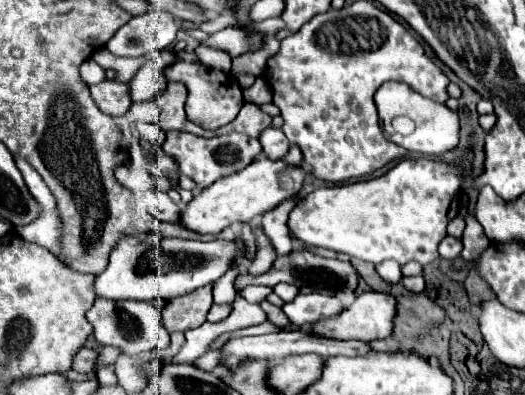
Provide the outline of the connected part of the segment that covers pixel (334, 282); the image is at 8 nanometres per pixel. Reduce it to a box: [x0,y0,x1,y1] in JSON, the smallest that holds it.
[234,250,356,290]

